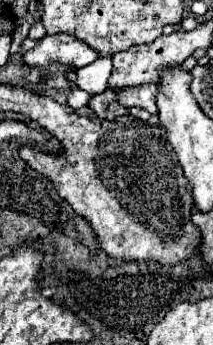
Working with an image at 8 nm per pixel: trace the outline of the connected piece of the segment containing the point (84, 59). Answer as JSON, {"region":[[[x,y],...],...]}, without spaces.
{"region":[[[55,34],[41,38],[39,46],[23,54],[27,66],[47,66],[51,62],[63,64],[67,68],[83,68],[99,58],[99,52],[95,52],[87,42],[69,36],[69,34]]]}

